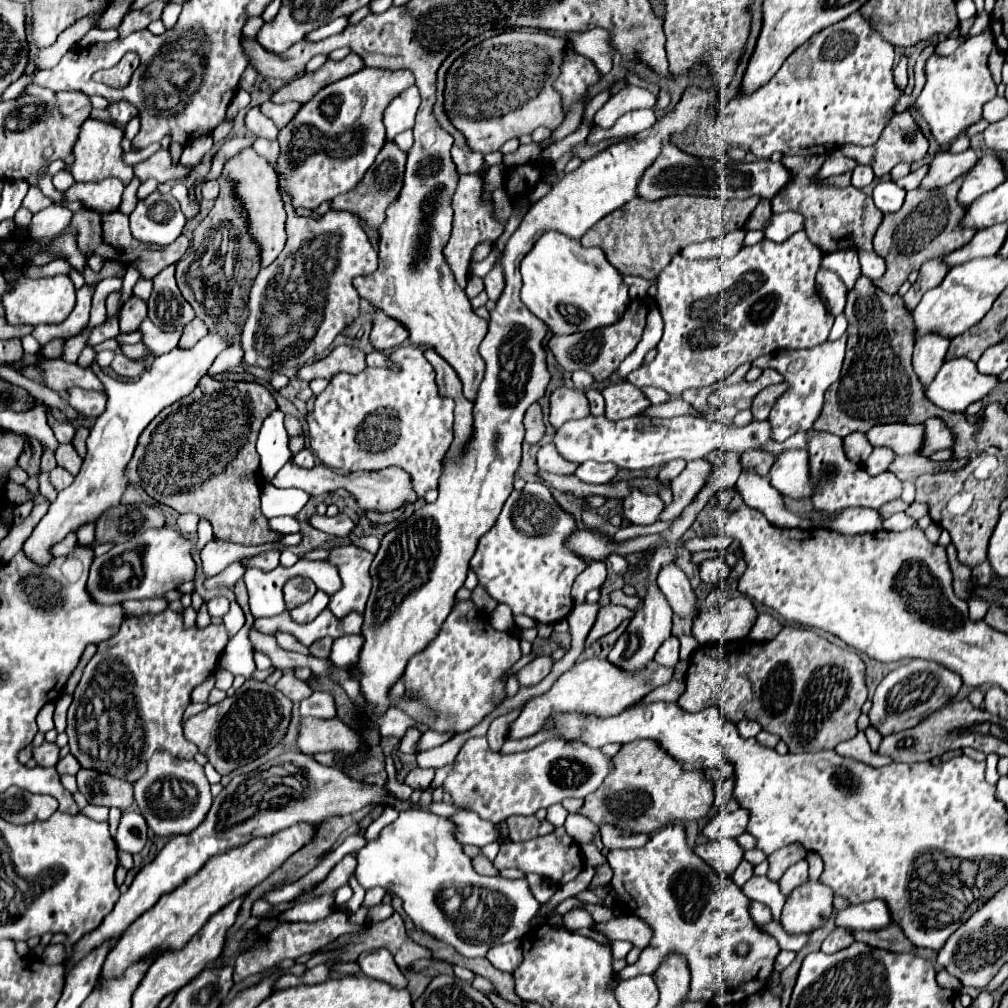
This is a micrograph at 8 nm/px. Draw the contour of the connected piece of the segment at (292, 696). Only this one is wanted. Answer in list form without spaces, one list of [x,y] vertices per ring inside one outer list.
[[[283,672],[283,676],[275,684],[275,688],[279,688],[291,702],[301,702],[311,694],[311,688],[307,686],[307,682],[297,680],[293,676],[293,672]]]

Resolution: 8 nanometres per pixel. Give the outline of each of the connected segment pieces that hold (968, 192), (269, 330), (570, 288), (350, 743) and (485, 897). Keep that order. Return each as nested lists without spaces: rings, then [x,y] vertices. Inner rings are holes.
[[[985,154],[983,158],[979,158],[975,168],[967,174],[957,200],[969,206],[975,198],[979,198],[985,192],[995,190],[1005,180],[1007,180],[1007,172],[1003,168],[1001,158],[997,154]]]
[[[283,198],[287,210],[287,244],[279,258],[263,268],[255,278],[247,308],[249,318],[245,322],[241,344],[245,350],[245,362],[249,366],[259,366],[265,370],[285,370],[307,362],[309,358],[321,354],[359,314],[359,294],[351,280],[361,274],[371,274],[377,270],[377,252],[369,244],[367,234],[361,228],[361,218],[351,212],[329,210],[323,218],[301,218],[291,208],[291,198]]]
[[[543,234],[521,262],[521,302],[541,318],[551,334],[591,332],[615,324],[629,304],[623,276],[607,262],[603,250],[583,248],[577,240],[559,234]]]
[[[301,718],[295,748],[303,754],[315,752],[345,752],[351,754],[359,748],[359,732],[347,726],[341,718],[319,720]]]
[[[425,810],[399,812],[399,818],[385,826],[379,838],[367,842],[367,846],[357,852],[355,878],[365,890],[381,886],[397,894],[417,928],[451,944],[465,958],[485,956],[491,944],[525,936],[541,906],[525,880],[477,874],[471,866],[471,858],[463,854],[461,844],[453,836],[453,824]],[[451,896],[455,896],[459,904],[453,912],[447,912],[445,902],[451,900]]]

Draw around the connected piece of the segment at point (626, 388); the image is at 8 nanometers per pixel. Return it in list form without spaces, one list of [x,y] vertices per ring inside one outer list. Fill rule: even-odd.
[[[617,382],[611,384],[603,390],[605,398],[605,416],[609,420],[621,420],[621,418],[631,418],[643,414],[651,402],[647,396],[641,392],[641,388],[631,386],[629,382]]]

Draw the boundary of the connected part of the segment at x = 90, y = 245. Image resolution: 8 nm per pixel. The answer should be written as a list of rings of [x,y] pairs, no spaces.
[[[85,206],[79,210],[79,212],[73,212],[73,218],[71,218],[71,224],[59,234],[67,234],[71,230],[77,230],[77,248],[79,252],[85,256],[85,258],[91,258],[91,256],[101,256],[103,260],[107,258],[117,258],[117,262],[129,266],[137,266],[141,278],[147,278],[151,280],[153,276],[157,276],[165,266],[169,264],[177,264],[183,254],[187,252],[189,248],[189,240],[187,236],[179,236],[173,244],[165,246],[165,248],[151,248],[139,240],[135,240],[129,232],[129,222],[127,222],[127,216],[121,214],[119,210],[115,212],[109,212],[109,214],[99,214],[99,212],[93,212],[93,210],[87,210]]]

